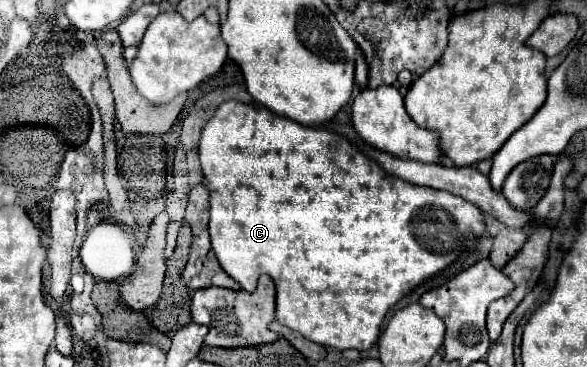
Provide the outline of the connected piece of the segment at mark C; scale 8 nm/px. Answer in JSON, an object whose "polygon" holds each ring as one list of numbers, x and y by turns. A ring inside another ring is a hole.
{"polygon":[[240,101,222,103,216,109,214,117,202,129,198,151,200,151,200,163,202,163,206,187,210,189,208,232,210,239,212,239,212,249,214,249,220,265,246,291,254,291,256,281,262,273,270,275,276,285,276,321,280,321,282,325,302,333,306,339,310,339,318,345,324,345,324,347,334,347,338,351,344,351,344,349,366,351,366,349,370,349,378,341,380,325,392,305,396,305,404,297,412,295,424,281,434,279,434,277,442,275,448,267,452,267,462,257,462,253,470,247,470,237,482,239,486,235,486,221,484,221,482,211,476,205,472,205,448,191,436,191,430,187,420,187,420,185,412,185,408,181,402,181,400,177,394,177,392,173,384,171,374,159,370,159,348,137,344,137,332,129,324,129,324,127,314,129,314,127,298,125,292,119,272,115,266,107,254,107,254,105,246,105],[332,141,338,141,340,149,330,149,328,143,332,143]]}

